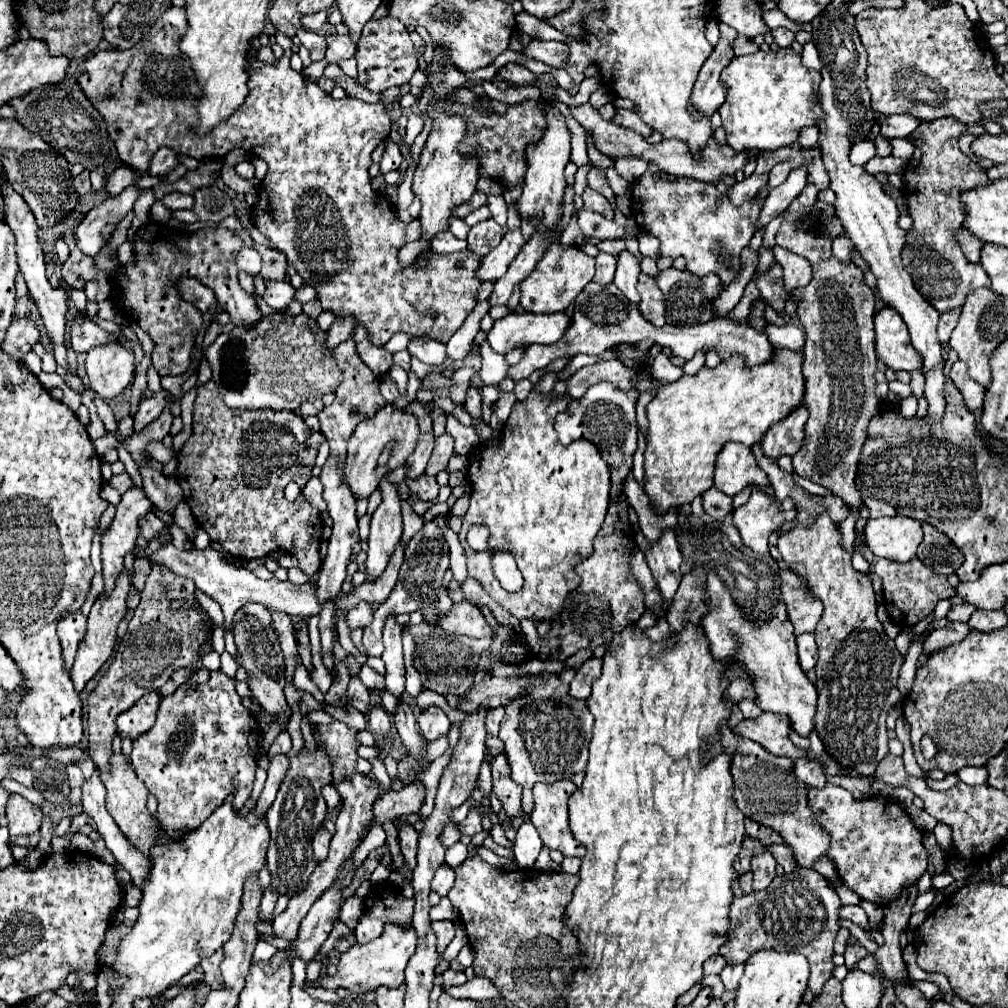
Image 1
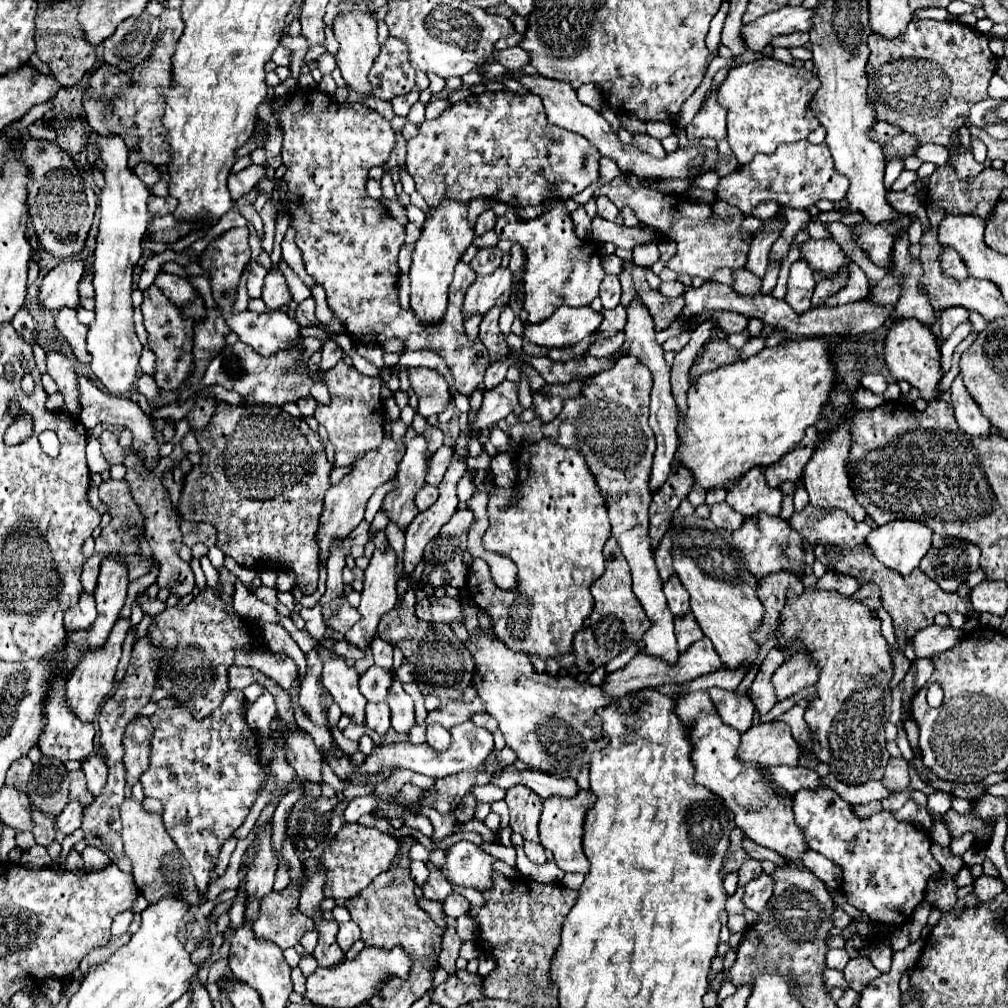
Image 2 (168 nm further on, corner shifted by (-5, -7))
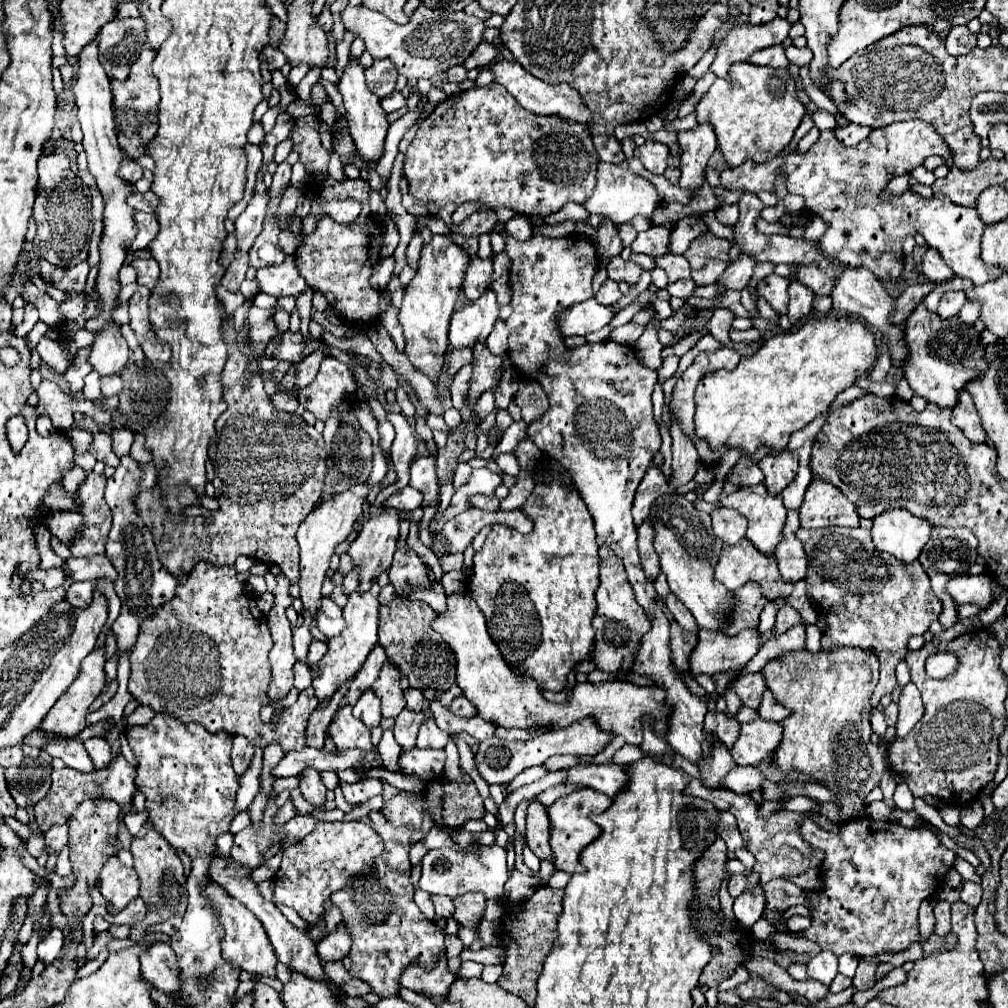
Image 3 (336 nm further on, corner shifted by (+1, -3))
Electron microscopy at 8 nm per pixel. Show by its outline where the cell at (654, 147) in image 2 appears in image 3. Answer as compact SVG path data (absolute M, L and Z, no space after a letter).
M647 141L641 145L635 155L643 161L645 169L649 169L655 175L663 175L667 169L667 157L669 157L669 147L657 141Z

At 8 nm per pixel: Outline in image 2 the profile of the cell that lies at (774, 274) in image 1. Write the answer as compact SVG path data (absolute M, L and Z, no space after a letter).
M739 269L739 271L735 271L733 289L741 295L757 295L757 293L761 293L761 279L755 277L747 269Z

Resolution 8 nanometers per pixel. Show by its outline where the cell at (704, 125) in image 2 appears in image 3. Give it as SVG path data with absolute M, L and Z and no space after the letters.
M697 125L691 131L683 131L681 139L681 189L693 193L697 191L705 181L705 169L707 161L713 155L717 143L715 133L709 129L709 125Z

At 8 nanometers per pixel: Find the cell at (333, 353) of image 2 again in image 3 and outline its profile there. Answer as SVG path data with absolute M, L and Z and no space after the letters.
M309 355L309 359L303 359L299 363L299 367L295 369L295 389L303 389L307 385L313 383L317 371L319 371L319 363L323 361L323 355Z

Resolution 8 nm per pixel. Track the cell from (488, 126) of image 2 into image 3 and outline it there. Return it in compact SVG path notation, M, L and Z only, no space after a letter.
M497 83L449 95L421 123L415 139L405 151L405 177L409 183L409 195L415 197L419 205L427 207L433 203L437 209L441 209L447 203L461 205L477 201L485 209L507 207L527 217L547 217L569 201L583 205L597 183L597 165L599 157L585 125L565 121L555 115L533 115L531 111L525 111L513 99L513 95L509 95L509 91Z

